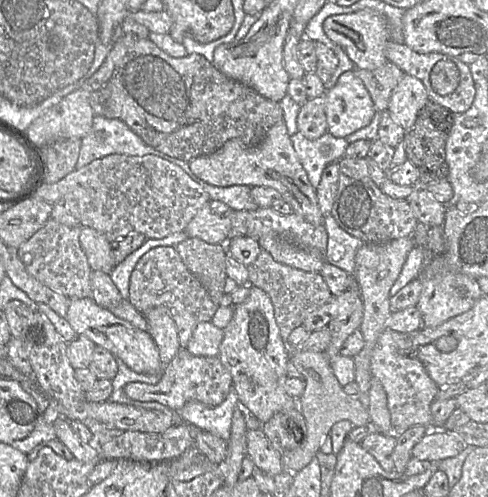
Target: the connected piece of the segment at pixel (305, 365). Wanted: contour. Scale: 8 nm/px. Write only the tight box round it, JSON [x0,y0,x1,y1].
[280,349,369,473]

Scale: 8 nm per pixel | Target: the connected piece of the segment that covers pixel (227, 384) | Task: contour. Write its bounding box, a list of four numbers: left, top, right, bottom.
[124,349,232,412]

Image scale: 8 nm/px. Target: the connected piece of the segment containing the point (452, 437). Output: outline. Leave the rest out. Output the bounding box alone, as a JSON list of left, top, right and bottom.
[412,429,465,462]

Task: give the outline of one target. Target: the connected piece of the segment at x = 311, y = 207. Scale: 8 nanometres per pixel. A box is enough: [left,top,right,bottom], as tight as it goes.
[189,119,324,226]

